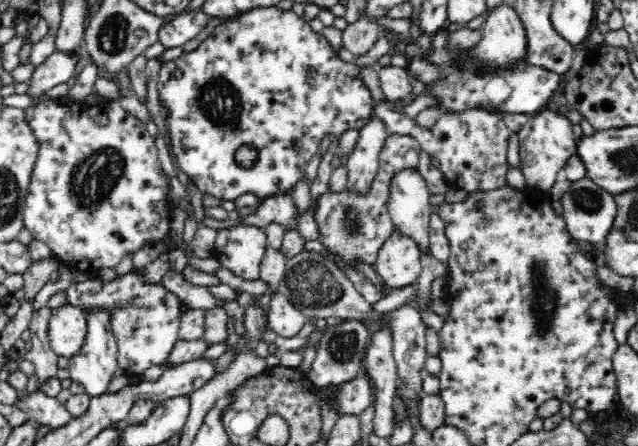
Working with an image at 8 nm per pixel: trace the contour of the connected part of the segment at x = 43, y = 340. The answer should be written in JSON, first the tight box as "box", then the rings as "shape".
{"box":[22,306,58,385],"shape":[[[44,306],[34,310],[28,324],[31,335],[32,349],[22,359],[29,359],[35,365],[35,374],[38,376],[39,385],[46,379],[57,377],[58,354],[51,348],[48,337],[48,321],[51,317],[51,308]]]}

